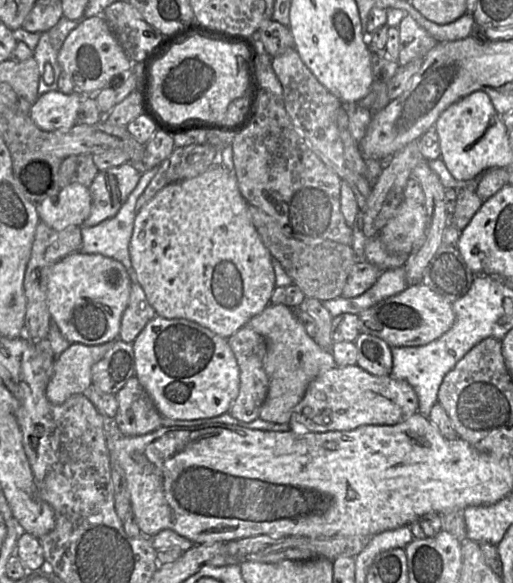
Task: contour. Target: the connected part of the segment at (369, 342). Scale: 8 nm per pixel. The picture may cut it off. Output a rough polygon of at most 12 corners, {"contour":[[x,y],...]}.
{"contour":[[360,333],[357,365],[375,376],[390,375],[391,346]]}

